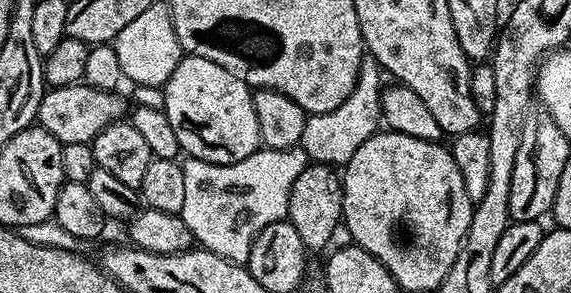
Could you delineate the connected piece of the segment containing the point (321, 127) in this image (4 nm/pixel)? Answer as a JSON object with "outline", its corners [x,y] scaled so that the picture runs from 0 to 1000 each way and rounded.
{"outline":[[[639,188],[613,334],[585,375],[541,392],[536,430],[529,430],[529,471],[520,502],[480,512],[457,498],[445,526],[408,560],[364,560],[357,546],[331,543],[322,560],[326,679],[319,686],[313,737],[336,788],[338,823],[403,894],[433,904],[441,816],[461,778],[473,771],[473,758],[503,741],[515,608],[529,594],[543,549],[576,567],[609,560],[627,498],[634,498],[634,485],[641,485],[641,471],[653,464],[667,433],[665,259],[669,235],[664,212],[653,191]]]}

